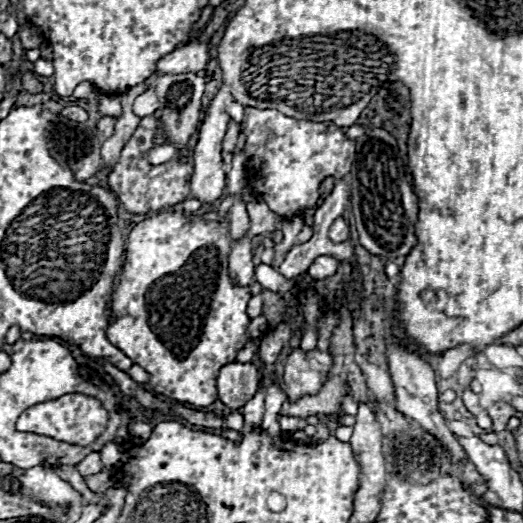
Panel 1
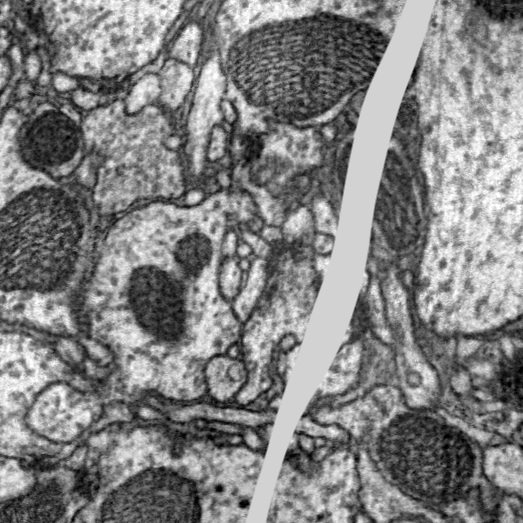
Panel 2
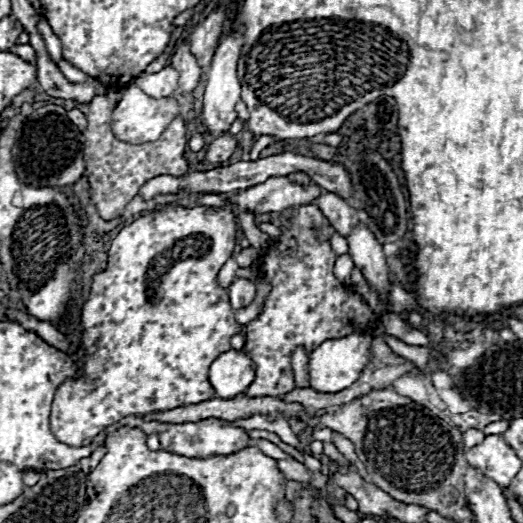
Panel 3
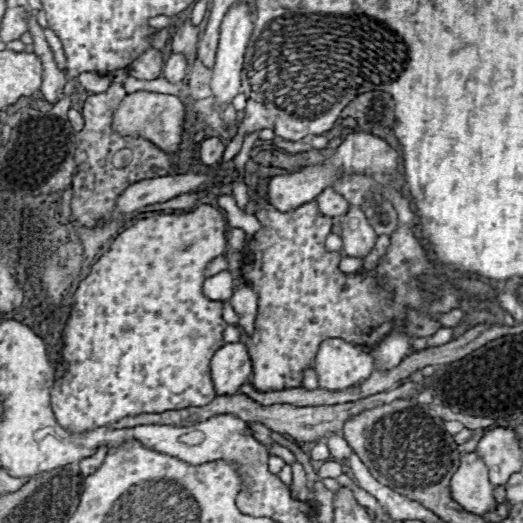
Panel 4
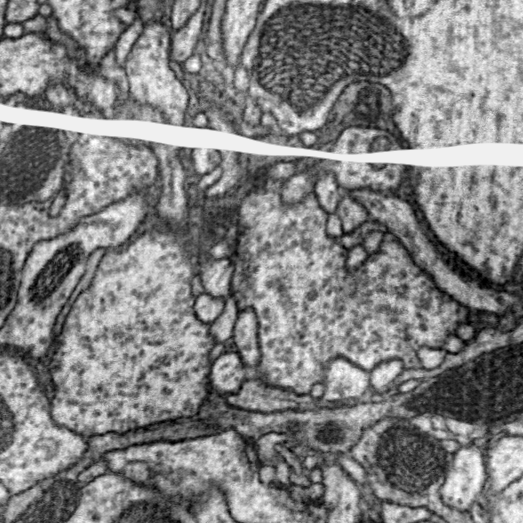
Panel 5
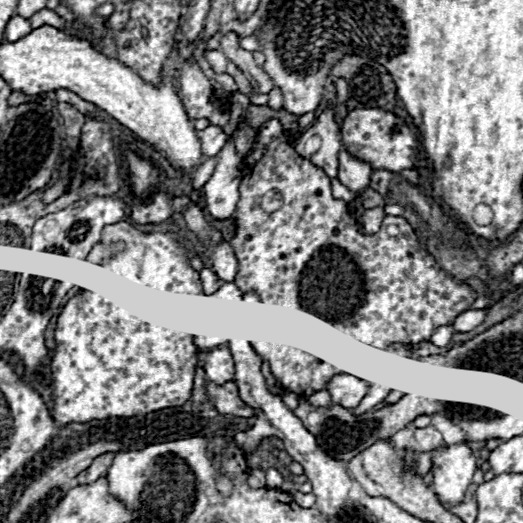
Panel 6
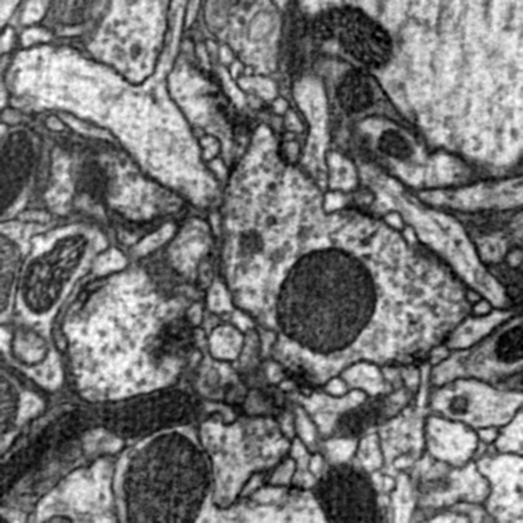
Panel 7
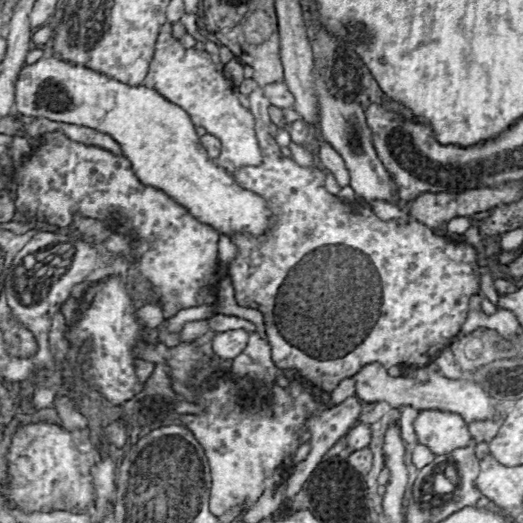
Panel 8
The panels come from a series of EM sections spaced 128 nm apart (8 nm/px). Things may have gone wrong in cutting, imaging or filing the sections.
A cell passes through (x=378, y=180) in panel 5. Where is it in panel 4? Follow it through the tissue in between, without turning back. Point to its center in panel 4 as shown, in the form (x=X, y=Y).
(x=361, y=154)

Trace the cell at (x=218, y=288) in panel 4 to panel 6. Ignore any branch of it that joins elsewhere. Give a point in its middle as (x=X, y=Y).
(x=212, y=282)

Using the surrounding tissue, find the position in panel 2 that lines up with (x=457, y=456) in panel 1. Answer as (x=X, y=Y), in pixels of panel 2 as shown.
(x=476, y=462)

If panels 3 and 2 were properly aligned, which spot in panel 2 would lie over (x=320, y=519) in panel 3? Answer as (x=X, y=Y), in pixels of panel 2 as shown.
(x=327, y=521)

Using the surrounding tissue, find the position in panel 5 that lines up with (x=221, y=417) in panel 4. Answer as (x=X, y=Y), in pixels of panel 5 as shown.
(x=220, y=429)

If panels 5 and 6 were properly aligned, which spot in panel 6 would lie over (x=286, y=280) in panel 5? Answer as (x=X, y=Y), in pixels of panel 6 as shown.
(x=293, y=255)

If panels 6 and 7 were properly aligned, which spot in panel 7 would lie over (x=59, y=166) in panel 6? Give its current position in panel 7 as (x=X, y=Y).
(x=54, y=181)

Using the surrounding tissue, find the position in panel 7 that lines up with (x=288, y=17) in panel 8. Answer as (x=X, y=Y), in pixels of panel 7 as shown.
(x=290, y=14)

